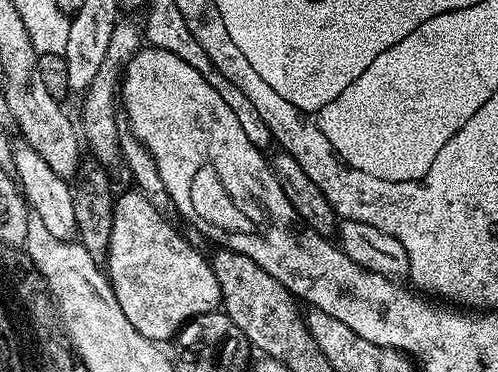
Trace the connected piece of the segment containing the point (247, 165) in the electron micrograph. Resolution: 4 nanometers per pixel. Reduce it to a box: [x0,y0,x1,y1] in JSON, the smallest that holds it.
[118,47,408,349]

